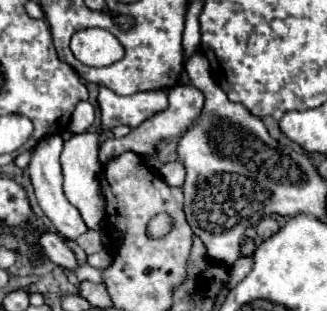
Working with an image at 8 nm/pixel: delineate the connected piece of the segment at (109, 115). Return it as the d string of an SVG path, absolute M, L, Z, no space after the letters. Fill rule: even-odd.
M98 86L98 106L100 106L100 126L102 132L112 130L118 124L126 124L130 128L140 126L146 118L158 114L166 108L167 94L162 90L136 92L132 96L118 96L106 86Z

